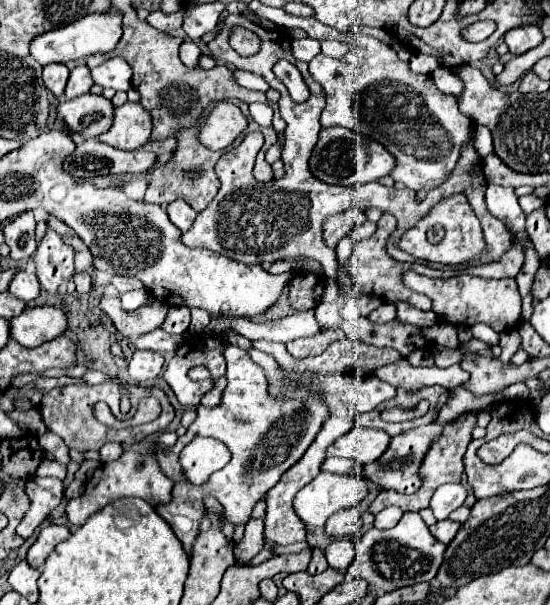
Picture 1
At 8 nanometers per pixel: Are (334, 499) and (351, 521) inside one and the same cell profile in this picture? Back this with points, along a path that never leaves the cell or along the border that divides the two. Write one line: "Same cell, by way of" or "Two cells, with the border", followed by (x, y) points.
Two cells, with the border (324, 527), (325, 523), (327, 522), (327, 519), (331, 515), (334, 515), (337, 511), (342, 511), (345, 510), (347, 507), (354, 507), (359, 505)

